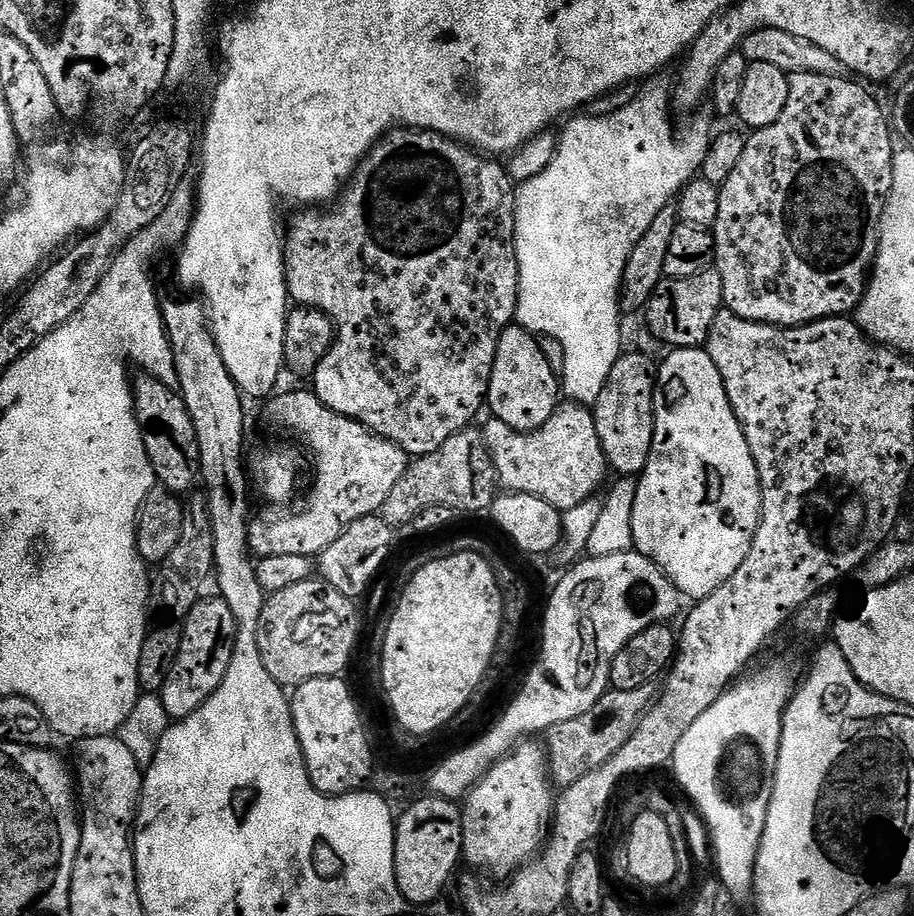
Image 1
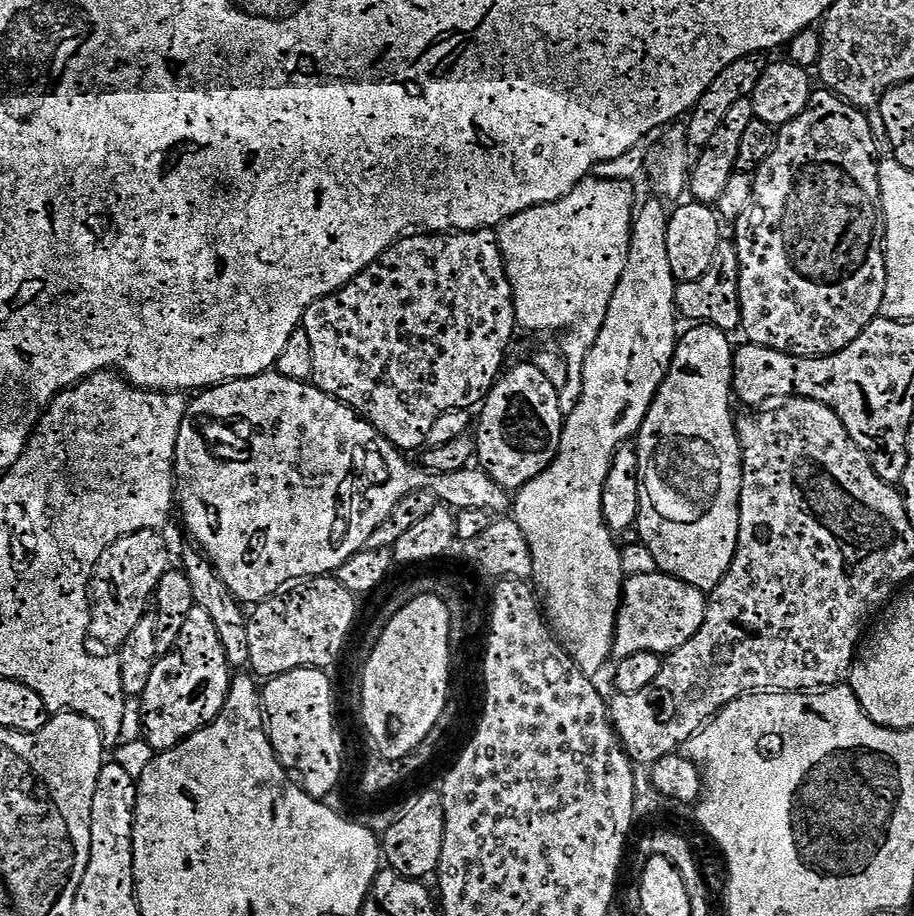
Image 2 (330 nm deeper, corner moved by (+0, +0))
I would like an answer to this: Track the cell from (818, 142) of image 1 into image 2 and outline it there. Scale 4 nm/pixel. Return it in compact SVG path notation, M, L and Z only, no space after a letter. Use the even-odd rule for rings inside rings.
M813 91L806 110L802 110L798 118L794 118L777 131L774 154L770 154L770 158L766 158L766 162L762 162L762 166L756 169L752 205L734 221L734 243L740 263L740 328L747 343L788 352L792 356L829 356L850 346L850 342L854 342L854 338L858 338L858 334L862 334L862 330L866 330L866 326L870 326L870 322L880 316L882 298L886 294L884 222L878 182L880 160L878 155L876 156L876 136L872 133L868 116L867 111L848 104L834 92Z

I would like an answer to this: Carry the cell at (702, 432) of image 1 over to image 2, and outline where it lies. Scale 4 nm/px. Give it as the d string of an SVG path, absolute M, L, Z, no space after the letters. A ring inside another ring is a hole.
M696 324L688 333L681 335L676 342L676 353L672 355L672 365L668 368L664 380L660 384L656 396L652 399L650 410L642 422L638 433L638 444L641 449L648 448L648 456L642 460L642 496L640 502L640 517L636 520L635 531L640 532L639 543L647 546L650 554L654 554L654 562L657 569L665 576L672 576L676 580L686 582L694 586L699 592L710 594L722 582L726 570L730 570L732 559L738 546L738 534L740 533L740 487L744 477L744 466L740 454L740 437L736 435L736 420L732 416L732 404L734 405L734 393L732 390L732 357L734 344L731 344L729 333L712 324Z

